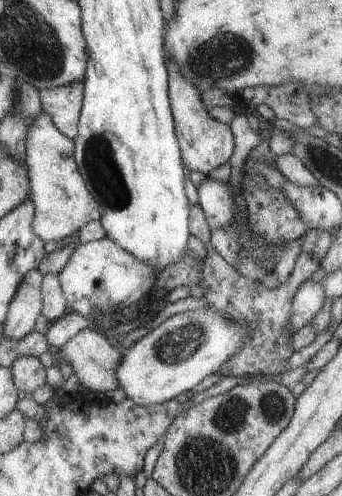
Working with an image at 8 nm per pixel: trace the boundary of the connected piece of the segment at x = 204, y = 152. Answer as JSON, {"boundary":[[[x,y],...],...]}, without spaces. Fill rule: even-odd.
{"boundary":[[[165,58],[165,64],[169,74],[169,99],[182,163],[189,171],[195,170],[208,177],[212,170],[226,164],[234,154],[234,134],[232,134],[230,125],[208,114],[207,107],[200,101],[199,93],[195,92],[188,78],[186,80],[182,78],[176,62],[170,62],[168,58]]]}

